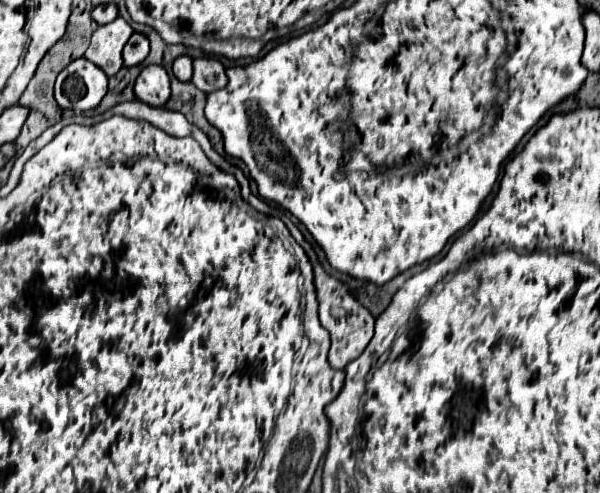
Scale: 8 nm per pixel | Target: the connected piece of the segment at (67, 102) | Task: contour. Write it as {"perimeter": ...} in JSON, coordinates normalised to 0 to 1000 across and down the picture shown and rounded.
{"perimeter":[[[130,116],[120,132],[107,136],[97,148],[90,172],[90,197],[103,221],[147,225],[157,221],[180,185],[180,156],[173,144],[147,124]]]}

